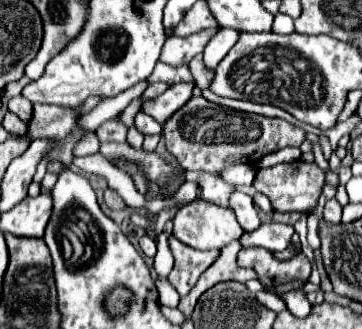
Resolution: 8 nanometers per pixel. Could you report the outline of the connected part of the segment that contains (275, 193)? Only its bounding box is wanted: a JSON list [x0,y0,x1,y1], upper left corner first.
[253,160,327,214]

